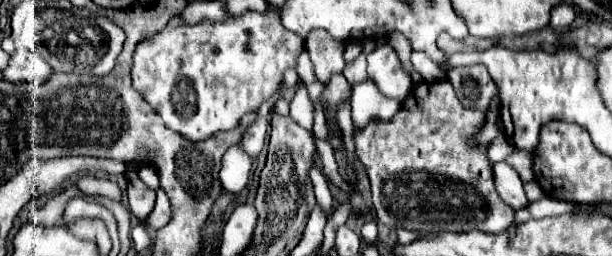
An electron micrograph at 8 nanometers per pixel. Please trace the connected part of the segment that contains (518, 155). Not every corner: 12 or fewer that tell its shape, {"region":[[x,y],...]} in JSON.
{"region":[[515,148],[505,162],[523,182],[533,180],[533,154]]}

